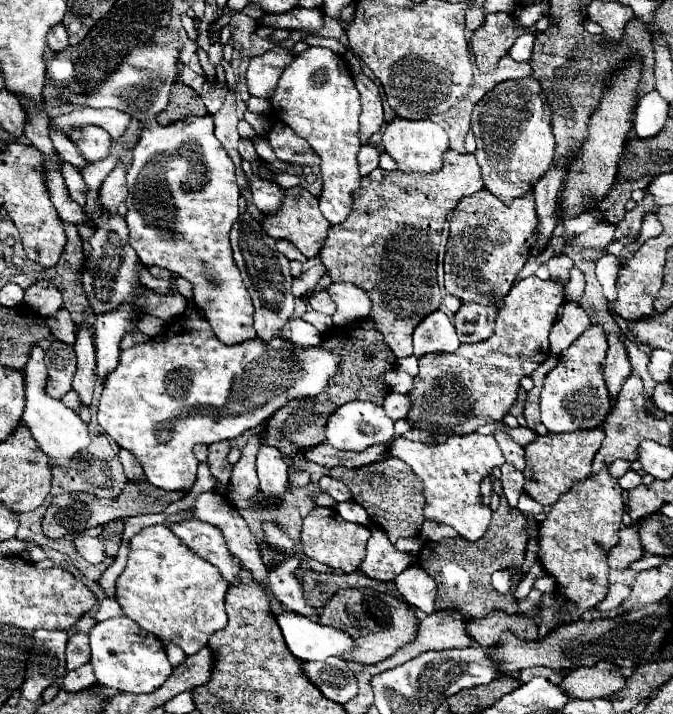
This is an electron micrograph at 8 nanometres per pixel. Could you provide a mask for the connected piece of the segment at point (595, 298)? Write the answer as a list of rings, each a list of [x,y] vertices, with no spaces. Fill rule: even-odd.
[[[595,260],[581,262],[579,268],[587,276],[587,286],[585,286],[585,292],[583,292],[581,300],[579,300],[579,304],[587,310],[591,320],[601,322],[601,326],[605,330],[605,320],[613,320],[613,318],[611,318],[611,314],[607,310],[607,300],[603,298],[603,288],[601,288],[597,276],[595,276]]]

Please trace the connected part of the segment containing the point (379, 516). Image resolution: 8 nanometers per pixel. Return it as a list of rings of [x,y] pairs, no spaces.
[[[387,458],[383,462],[375,462],[355,470],[337,466],[337,468],[331,468],[327,476],[341,480],[343,484],[349,486],[349,490],[353,492],[353,500],[361,504],[367,510],[369,518],[387,532],[389,540],[395,542],[397,538],[411,538],[421,532],[421,524],[425,522],[423,480],[403,460]]]

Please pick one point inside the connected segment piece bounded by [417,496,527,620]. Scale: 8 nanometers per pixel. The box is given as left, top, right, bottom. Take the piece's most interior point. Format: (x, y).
(462, 569)

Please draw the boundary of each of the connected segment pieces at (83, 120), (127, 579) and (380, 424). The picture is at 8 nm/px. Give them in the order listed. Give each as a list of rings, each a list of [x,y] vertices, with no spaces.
[[[83,108],[59,118],[53,118],[51,124],[57,124],[57,128],[61,128],[61,132],[69,134],[69,128],[73,128],[73,124],[95,124],[105,128],[113,140],[117,140],[129,126],[131,116],[119,110],[95,110],[95,108]]]
[[[165,524],[143,528],[131,538],[129,560],[115,584],[115,600],[123,614],[165,644],[179,646],[185,654],[195,654],[213,632],[227,626],[225,592],[229,584],[217,566],[191,552]]]
[[[349,402],[343,404],[341,408],[337,408],[337,412],[333,412],[333,418],[329,418],[327,422],[327,444],[339,448],[339,450],[355,450],[361,452],[373,444],[387,444],[393,440],[395,430],[393,430],[393,420],[385,414],[385,410],[373,402]]]

